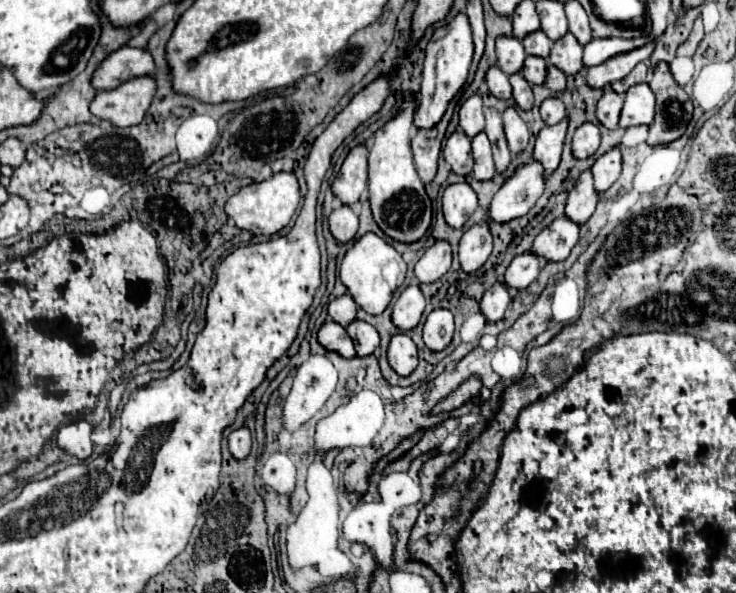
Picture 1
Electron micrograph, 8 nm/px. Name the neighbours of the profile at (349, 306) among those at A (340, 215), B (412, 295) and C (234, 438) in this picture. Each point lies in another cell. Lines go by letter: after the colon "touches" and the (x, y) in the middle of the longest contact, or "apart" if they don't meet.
A: apart
B: apart
C: apart

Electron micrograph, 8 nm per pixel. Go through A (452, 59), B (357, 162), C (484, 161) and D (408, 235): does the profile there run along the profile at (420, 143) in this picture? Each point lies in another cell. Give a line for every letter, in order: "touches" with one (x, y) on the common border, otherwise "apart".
A: touches (433, 125)
B: apart
C: apart
D: touches (412, 154)

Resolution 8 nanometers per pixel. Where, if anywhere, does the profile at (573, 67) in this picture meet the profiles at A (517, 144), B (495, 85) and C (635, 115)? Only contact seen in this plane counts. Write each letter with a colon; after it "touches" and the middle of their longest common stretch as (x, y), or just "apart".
A: apart
B: apart
C: apart

